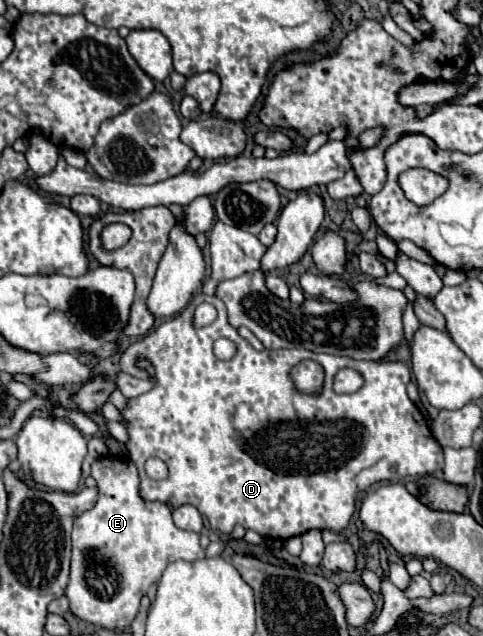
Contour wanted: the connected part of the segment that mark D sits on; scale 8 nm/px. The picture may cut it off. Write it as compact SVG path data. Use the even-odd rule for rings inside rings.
M196 294L194 300L174 318L162 322L154 332L146 334L144 340L138 340L134 344L130 344L122 358L120 358L120 370L136 376L136 378L150 378L154 382L154 388L138 398L128 398L126 402L126 408L120 410L122 414L122 422L124 422L124 428L128 432L128 442L126 442L126 450L130 452L130 460L136 464L138 472L140 472L140 496L144 500L156 500L156 502L164 502L172 508L178 508L182 504L192 504L200 510L202 516L208 518L212 530L220 530L224 534L230 534L234 530L236 524L244 526L246 530L254 530L258 532L262 538L268 538L268 540L288 540L292 536L302 536L304 532L316 528L316 530L332 530L332 532L340 532L342 528L346 528L346 524L350 522L350 516L354 514L354 504L356 504L356 494L366 490L370 484L376 484L378 480L384 482L400 482L404 480L406 476L424 476L424 474L432 474L436 470L442 470L444 466L444 454L442 454L442 446L436 442L436 438L432 436L424 416L420 414L420 410L416 408L416 404L408 398L406 394L406 384L410 382L410 366L402 360L382 360L382 362L360 362L360 360L352 360L352 358L344 358L344 356L330 356L330 354L314 354L310 350L254 350L250 346L248 340L244 340L236 328L232 328L228 324L228 318L226 318L226 306L222 300L218 300L216 296L206 296L206 294ZM202 302L210 302L216 306L218 310L218 318L208 324L208 326L202 326L202 328L196 328L192 324L192 318L194 318L194 310L198 304ZM222 336L232 336L232 340L236 342L238 346L238 352L236 356L230 360L230 362L222 362L218 360L214 354L212 354L212 344L216 338L222 338ZM138 356L146 356L152 364L154 364L154 376L150 378L150 374L146 372L140 372L136 366L134 366L134 360ZM304 358L310 358L314 362L318 362L322 368L324 368L324 394L302 394L296 390L294 382L292 382L292 376L290 376L290 370ZM340 368L356 368L366 384L356 392L356 394L336 394L332 390L332 378L334 374L340 370ZM260 430L274 430L274 436L268 436L268 438L262 438L260 444L256 442L256 434ZM150 456L158 456L160 460L166 462L168 466L168 478L166 480L150 480L144 472L144 462L150 458Z

